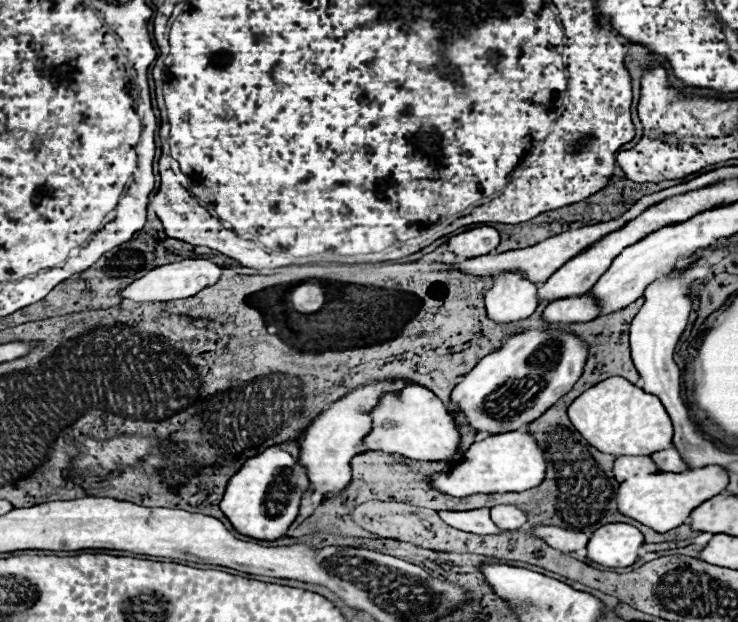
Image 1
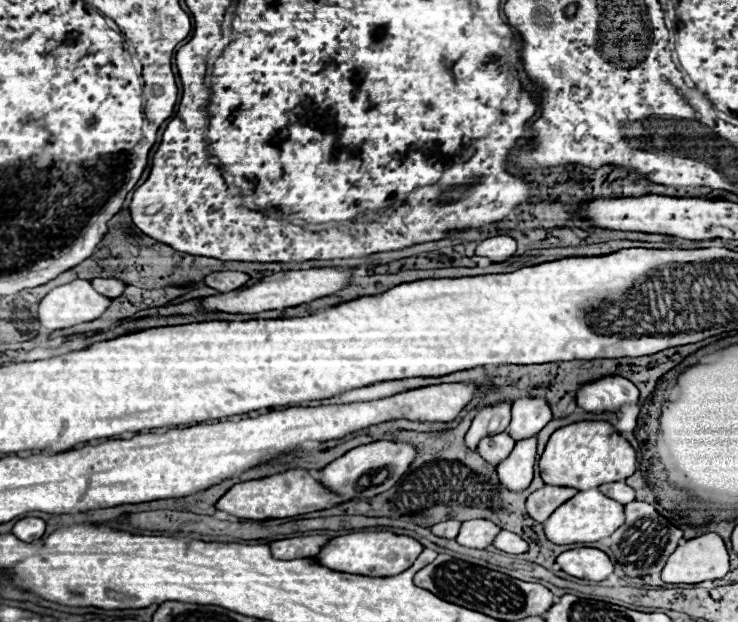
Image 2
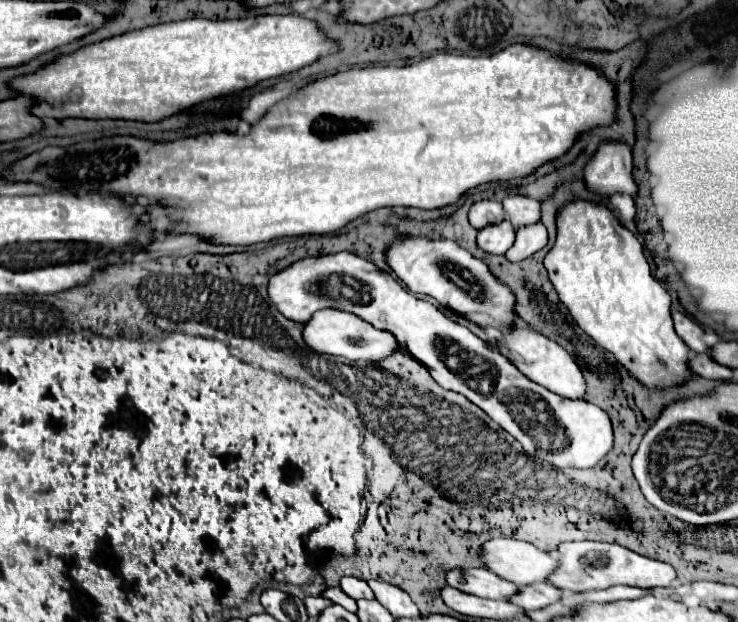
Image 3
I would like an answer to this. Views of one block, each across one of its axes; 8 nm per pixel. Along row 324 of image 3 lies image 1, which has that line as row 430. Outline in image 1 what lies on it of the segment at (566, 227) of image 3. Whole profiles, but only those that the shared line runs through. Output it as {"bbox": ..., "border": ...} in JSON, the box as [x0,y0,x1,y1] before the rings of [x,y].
{"bbox":[568,376,672,456],"border":[[[622,376],[606,378],[576,398],[568,416],[574,428],[600,452],[614,456],[644,456],[672,446],[672,422],[658,396],[644,392]]]}

